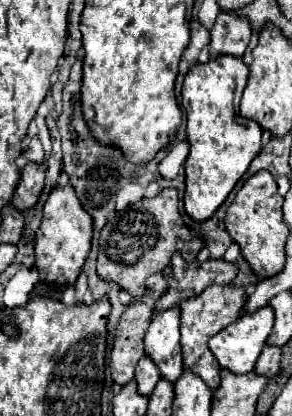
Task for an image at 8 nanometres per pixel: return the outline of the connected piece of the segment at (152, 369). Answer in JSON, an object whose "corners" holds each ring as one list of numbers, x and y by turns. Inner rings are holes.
{"corners":[[144,356,144,358,140,358,140,362,136,366,134,378,138,382,140,394,150,394,162,376,160,376,160,370,156,368,156,364,152,364,152,360,148,360,148,356]]}

